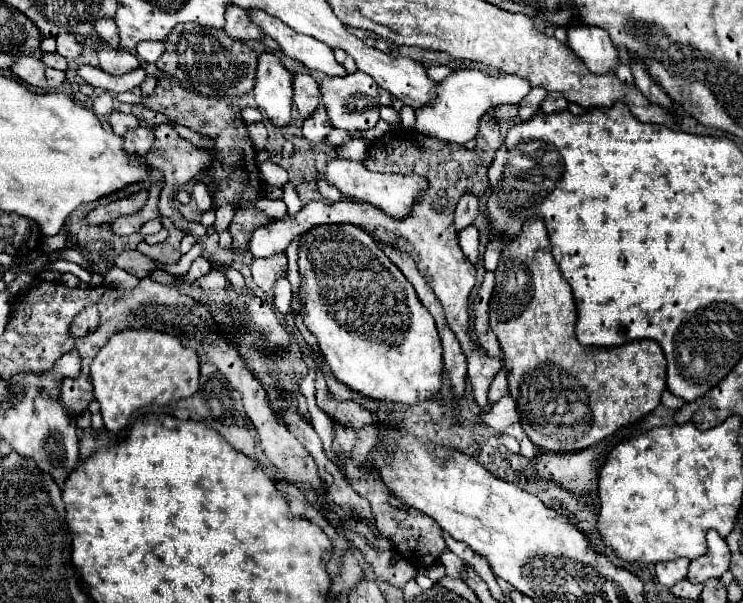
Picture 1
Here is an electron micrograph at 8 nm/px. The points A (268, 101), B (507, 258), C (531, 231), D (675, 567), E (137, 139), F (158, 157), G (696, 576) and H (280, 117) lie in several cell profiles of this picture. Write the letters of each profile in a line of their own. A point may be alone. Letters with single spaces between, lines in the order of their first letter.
A H
B C
D
E
F
G

